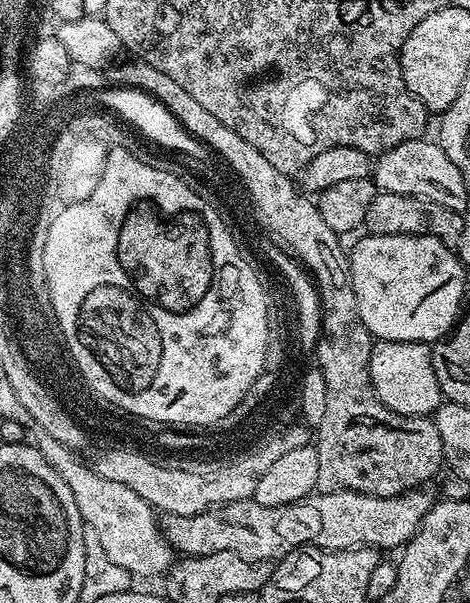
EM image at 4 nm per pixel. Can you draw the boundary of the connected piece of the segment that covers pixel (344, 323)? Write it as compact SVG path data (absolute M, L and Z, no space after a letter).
M129 61L133 63L121 63L108 68L109 75L114 79L112 81L118 88L142 90L143 93L147 93L150 97L157 99L169 110L175 118L178 119L180 124L185 124L189 127L189 130L196 131L203 139L209 140L209 143L213 143L214 147L217 147L218 151L224 152L225 158L229 159L229 162L233 163L237 168L237 173L243 175L245 183L248 183L249 191L253 194L253 199L256 199L257 215L260 216L260 221L268 228L269 239L276 237L277 242L275 246L280 247L291 258L298 261L298 263L305 268L308 272L309 278L313 281L317 287L318 297L321 301L321 335L318 337L317 346L315 348L315 354L317 354L316 366L323 373L323 381L327 381L327 410L323 413L323 421L319 426L315 428L315 446L319 453L319 481L317 482L317 491L324 493L326 491L358 491L359 493L367 493L368 495L374 495L375 497L395 497L396 495L402 495L404 491L415 491L426 486L425 482L428 479L433 479L440 473L441 467L443 471L443 464L445 463L445 454L443 453L443 441L441 440L441 434L439 429L433 423L432 418L424 415L400 415L395 413L391 409L387 409L387 405L383 405L383 401L379 401L379 397L375 393L375 389L371 385L371 373L369 372L369 362L371 361L371 353L373 352L374 338L369 334L367 325L363 325L363 317L359 317L359 309L357 308L357 302L355 301L355 289L353 288L353 282L349 276L349 260L347 258L346 248L341 248L338 232L331 229L331 225L327 225L327 221L323 221L323 217L319 213L316 202L308 194L302 193L299 190L298 184L294 182L290 176L285 175L279 169L275 169L275 165L271 165L271 161L267 161L267 157L263 157L263 153L259 153L259 149L255 149L255 145L251 145L251 141L243 141L243 137L239 137L239 133L235 133L235 129L227 129L227 125L223 125L223 121L219 121L219 117L214 117L208 109L202 105L200 101L195 101L195 97L191 97L191 93L187 93L187 89L183 89L183 85L177 84L177 82L167 77L167 73L163 73L163 69L155 69L155 65L150 63L143 63L140 61Z

